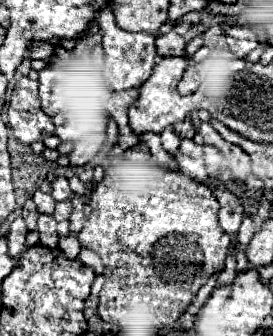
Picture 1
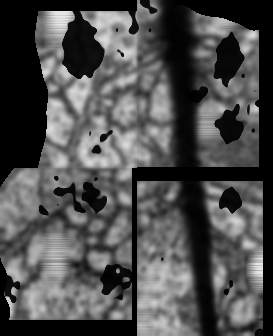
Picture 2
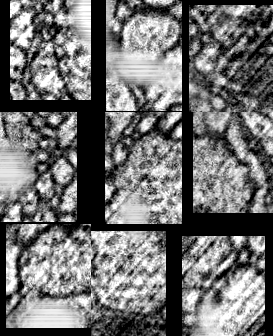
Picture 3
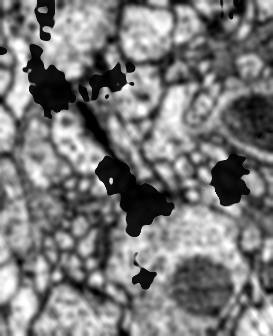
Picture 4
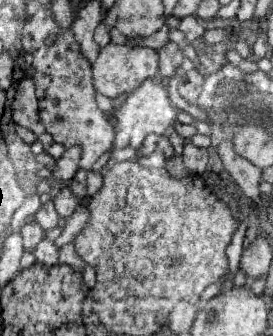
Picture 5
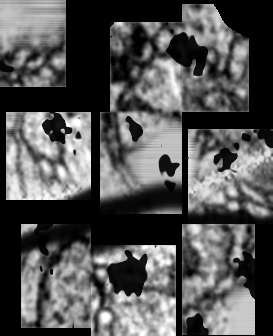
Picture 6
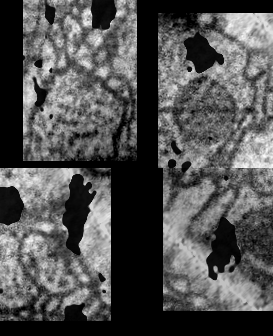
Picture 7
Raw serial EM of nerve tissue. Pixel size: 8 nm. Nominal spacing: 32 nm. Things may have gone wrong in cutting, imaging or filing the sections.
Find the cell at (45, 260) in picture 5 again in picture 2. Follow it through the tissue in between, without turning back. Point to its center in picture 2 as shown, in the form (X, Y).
(75, 249)

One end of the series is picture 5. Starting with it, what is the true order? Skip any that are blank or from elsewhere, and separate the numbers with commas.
5, 3, 6, 2, 1, 4, 7

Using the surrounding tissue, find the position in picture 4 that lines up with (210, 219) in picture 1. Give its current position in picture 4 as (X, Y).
(232, 244)

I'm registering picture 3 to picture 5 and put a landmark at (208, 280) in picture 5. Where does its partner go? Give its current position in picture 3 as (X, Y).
(212, 263)

